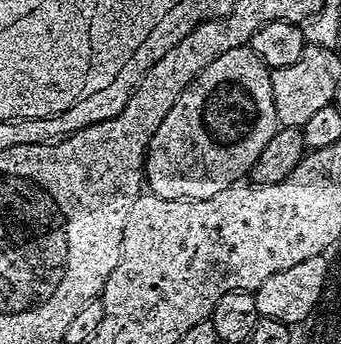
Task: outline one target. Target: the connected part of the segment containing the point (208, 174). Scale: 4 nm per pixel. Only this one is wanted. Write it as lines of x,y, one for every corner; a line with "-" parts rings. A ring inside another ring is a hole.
251,45
230,48
210,68
202,68
182,96
174,100
174,106
160,119
158,130
152,134
144,160
147,189
166,200
206,200
214,192
222,192
222,188
241,181
278,128
271,79
268,66
254,56

